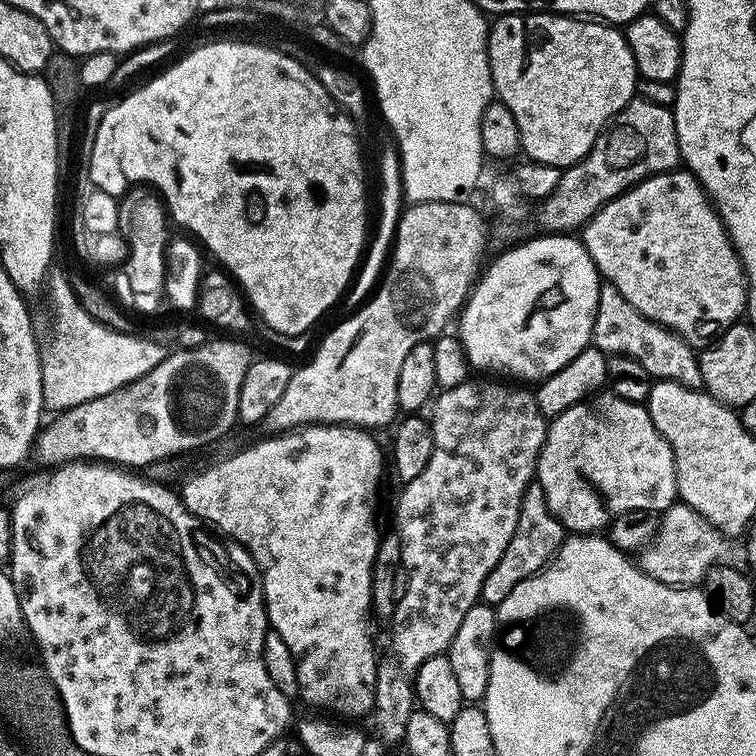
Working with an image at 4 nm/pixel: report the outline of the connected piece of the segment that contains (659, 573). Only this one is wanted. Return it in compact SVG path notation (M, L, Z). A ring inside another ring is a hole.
M678 502L668 512L663 513L658 534L653 538L651 544L639 553L638 566L650 578L671 588L699 589L707 581L710 573L725 563L724 555L728 552L728 543L729 541L718 529L710 526L710 522L706 522L706 518L702 518L702 514L698 514L698 510L690 510L690 506Z

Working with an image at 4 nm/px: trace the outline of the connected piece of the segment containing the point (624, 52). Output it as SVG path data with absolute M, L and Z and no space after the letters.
M501 16L488 34L488 61L495 95L514 114L523 155L534 164L573 168L587 158L605 128L638 96L638 73L627 35L619 27L588 18Z

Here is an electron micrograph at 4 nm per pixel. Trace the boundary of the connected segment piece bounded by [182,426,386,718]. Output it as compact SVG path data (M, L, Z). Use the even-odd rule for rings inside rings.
M309 426L307 428L298 428L294 432L285 432L283 434L272 434L269 435L269 440L260 440L257 444L252 444L249 446L245 452L240 452L237 456L232 456L229 460L220 460L217 464L212 464L209 466L205 472L200 472L197 476L192 476L184 484L184 492L182 491L182 499L184 505L186 505L190 511L192 511L193 516L197 520L203 522L205 525L213 524L220 532L225 532L232 540L237 540L250 555L256 559L256 564L260 567L260 576L264 581L262 581L262 587L264 590L264 601L268 607L268 623L270 625L271 631L277 632L282 638L282 642L286 642L286 646L290 646L290 654L294 654L296 659L296 665L298 666L298 682L300 683L300 694L299 699L301 701L305 700L312 708L321 708L321 713L331 714L336 718L348 718L344 716L368 716L373 715L374 709L376 707L376 666L378 663L378 657L376 657L376 648L372 645L372 636L368 633L368 614L373 611L372 604L372 575L376 569L376 555L380 549L380 541L382 539L382 531L376 525L376 503L380 500L380 483L384 480L384 464L386 468L386 458L380 454L380 448L376 445L376 440L371 431L362 428L346 428L343 426Z

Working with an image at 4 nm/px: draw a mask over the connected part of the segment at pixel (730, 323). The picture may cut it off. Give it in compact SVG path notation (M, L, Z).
M687 170L667 172L661 176L650 178L638 186L634 186L626 194L622 194L617 200L610 201L583 228L582 243L584 249L590 254L594 266L600 271L601 277L607 283L613 284L618 290L618 294L622 294L622 298L626 298L626 302L630 302L630 306L634 306L634 310L638 310L638 314L650 318L650 322L661 324L663 328L668 328L671 332L676 332L694 349L708 348L713 342L720 340L724 333L741 323L742 317L745 315L748 306L748 277L744 275L744 264L740 261L740 255L736 253L736 248L732 245L732 237L728 235L728 227L724 225L724 219L716 211L708 193L698 182L698 178Z

